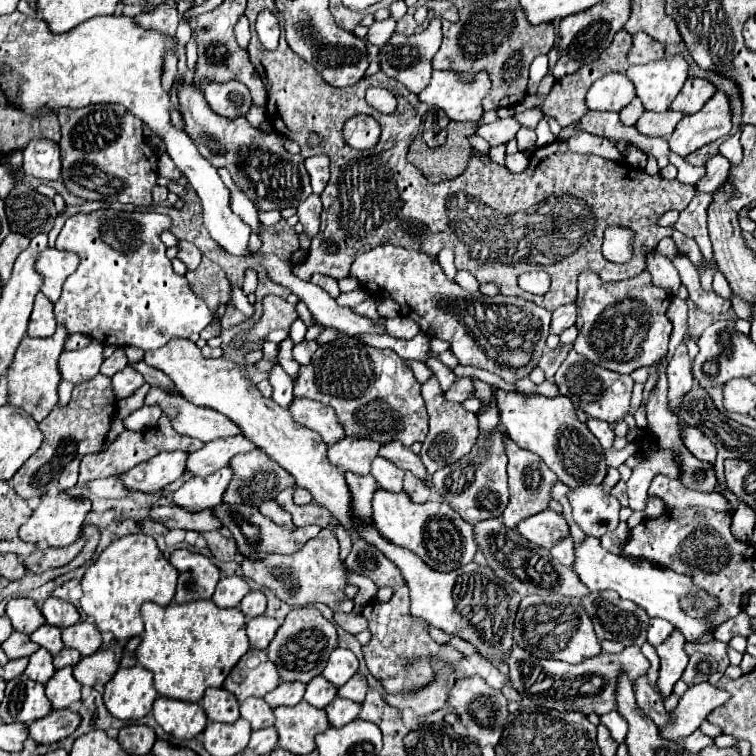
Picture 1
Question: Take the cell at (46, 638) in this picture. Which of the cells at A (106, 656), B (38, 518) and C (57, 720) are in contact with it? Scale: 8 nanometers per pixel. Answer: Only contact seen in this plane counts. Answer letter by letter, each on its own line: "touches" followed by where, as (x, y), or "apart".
A: apart
B: apart
C: apart

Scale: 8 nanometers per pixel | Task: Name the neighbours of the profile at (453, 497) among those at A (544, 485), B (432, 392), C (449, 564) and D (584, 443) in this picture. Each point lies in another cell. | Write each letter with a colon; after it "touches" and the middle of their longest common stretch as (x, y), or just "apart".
A: touches (507, 476)
B: touches (459, 459)
C: touches (455, 510)
D: touches (506, 431)

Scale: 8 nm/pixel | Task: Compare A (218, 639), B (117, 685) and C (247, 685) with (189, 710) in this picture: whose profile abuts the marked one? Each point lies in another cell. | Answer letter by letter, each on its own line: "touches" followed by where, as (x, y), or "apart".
A: touches (178, 699)
B: touches (153, 703)
C: apart

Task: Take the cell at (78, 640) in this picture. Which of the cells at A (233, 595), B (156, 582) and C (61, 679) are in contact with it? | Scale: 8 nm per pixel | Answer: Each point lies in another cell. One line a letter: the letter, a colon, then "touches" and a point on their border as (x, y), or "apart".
A: apart
B: touches (96, 626)
C: apart

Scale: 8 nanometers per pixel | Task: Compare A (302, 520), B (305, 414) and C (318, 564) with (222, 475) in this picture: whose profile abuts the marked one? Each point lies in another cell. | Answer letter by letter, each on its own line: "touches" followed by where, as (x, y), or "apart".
A: apart
B: apart
C: apart

